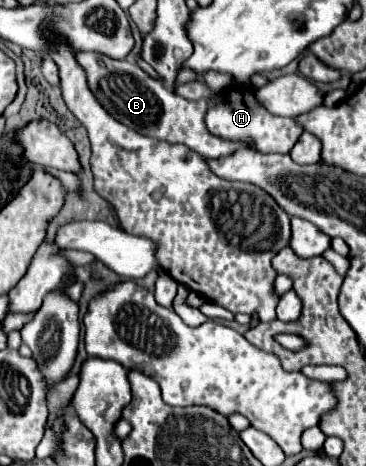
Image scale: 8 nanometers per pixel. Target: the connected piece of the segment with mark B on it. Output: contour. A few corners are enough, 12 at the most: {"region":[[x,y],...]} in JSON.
{"region":[[78,53],[98,103],[204,159],[246,147],[206,129],[214,99],[182,99],[136,63]]}

